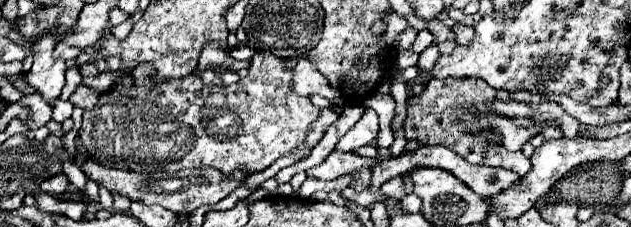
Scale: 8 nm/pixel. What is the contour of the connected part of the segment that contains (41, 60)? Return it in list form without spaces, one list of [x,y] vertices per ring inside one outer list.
[[[45,33],[35,41],[33,51],[33,67],[25,75],[25,81],[35,87],[37,93],[43,95],[45,103],[53,105],[59,99],[59,93],[65,85],[65,61],[53,59],[53,49],[61,41],[59,33]]]

